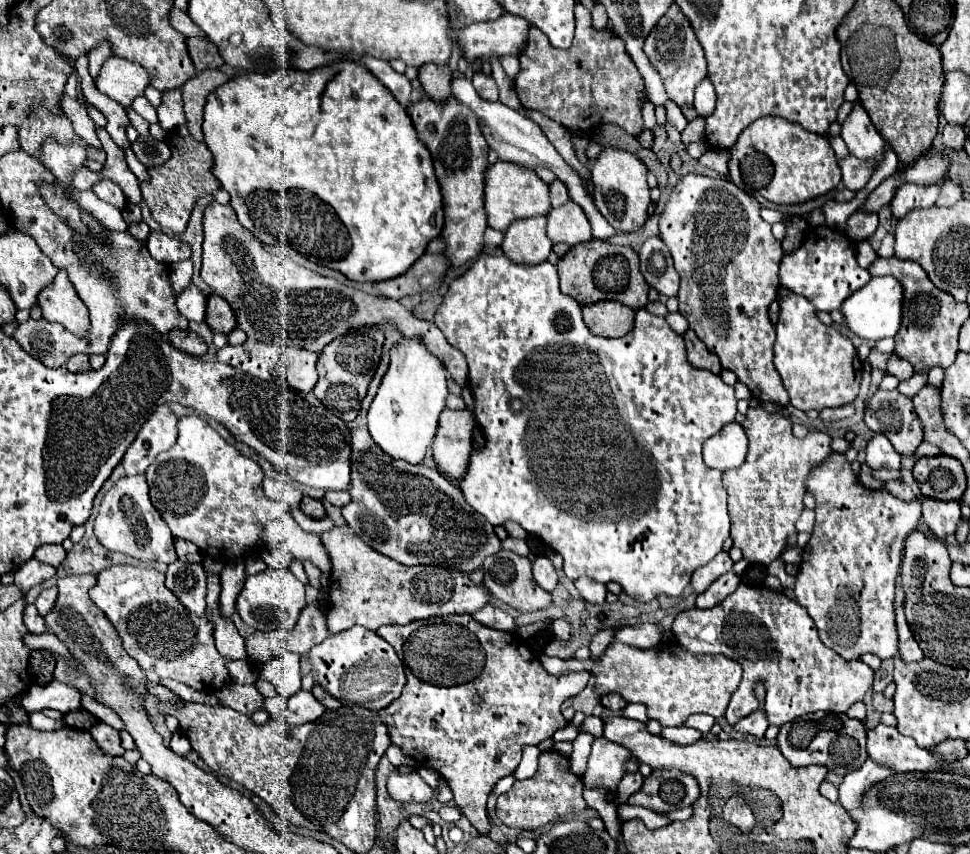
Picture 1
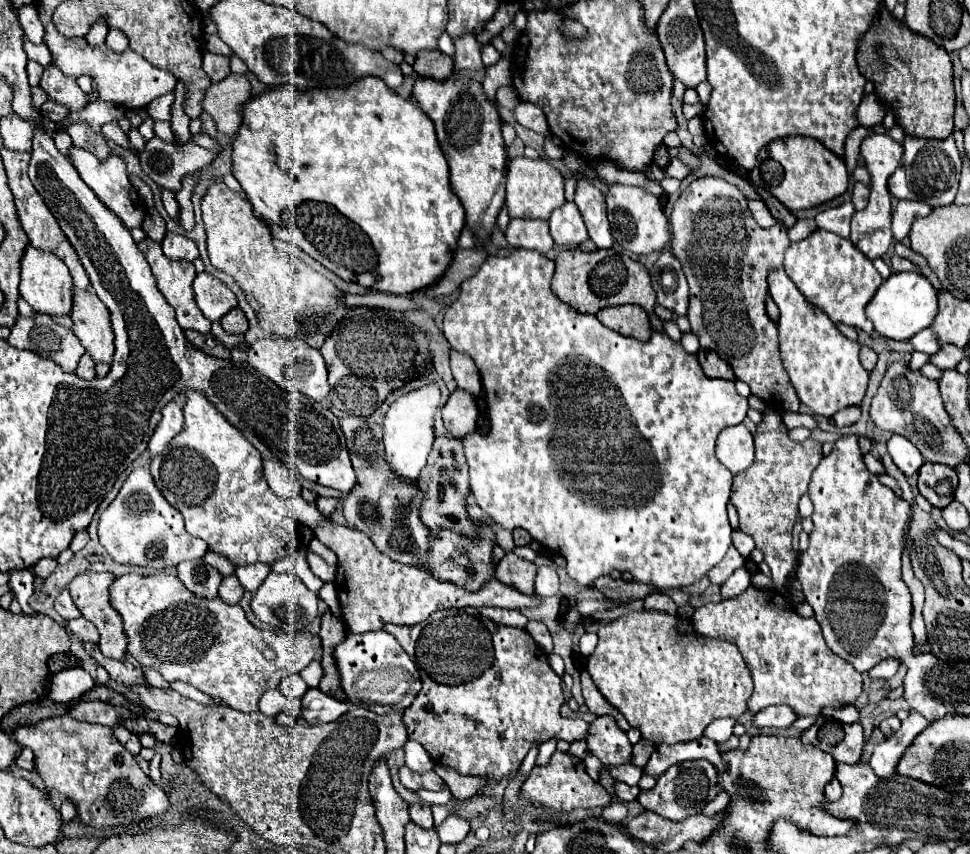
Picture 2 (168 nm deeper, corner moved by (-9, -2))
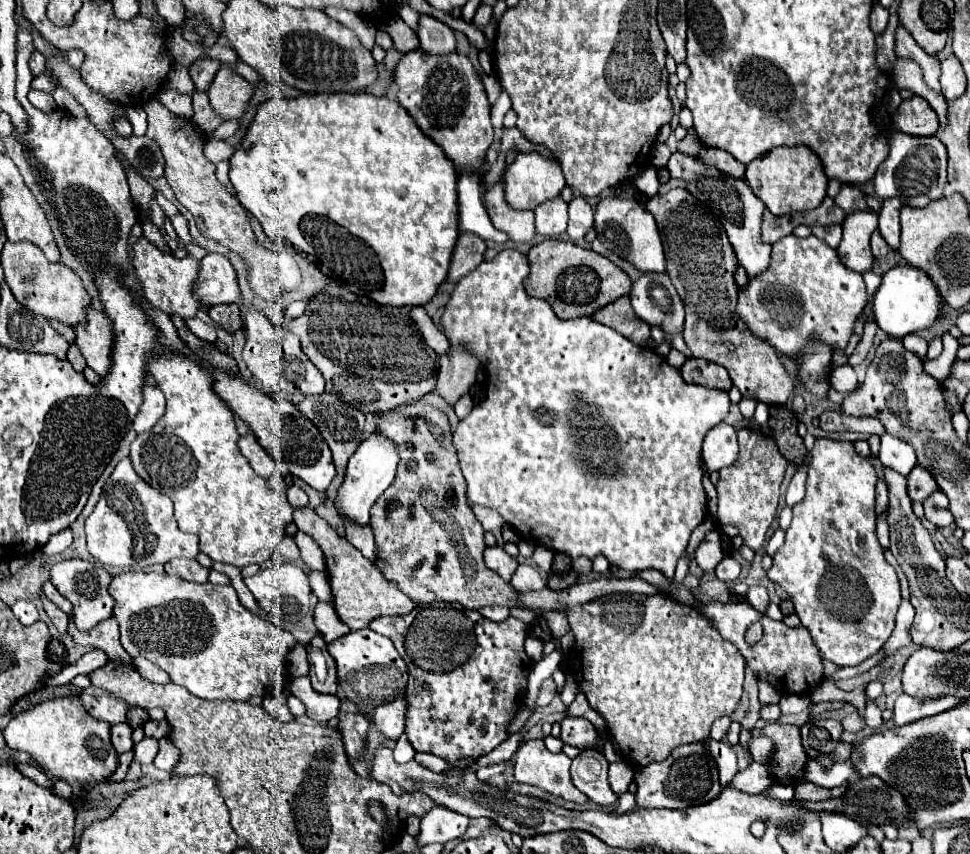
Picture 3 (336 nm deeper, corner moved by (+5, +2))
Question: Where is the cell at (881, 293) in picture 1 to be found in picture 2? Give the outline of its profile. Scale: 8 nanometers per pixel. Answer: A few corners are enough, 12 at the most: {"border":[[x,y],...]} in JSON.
{"border":[[892,273],[866,307],[896,341],[930,327],[938,293],[920,273]]}

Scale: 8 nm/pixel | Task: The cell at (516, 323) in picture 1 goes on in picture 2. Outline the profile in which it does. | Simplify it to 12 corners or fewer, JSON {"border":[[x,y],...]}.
{"border":[[488,257],[444,315],[480,371],[472,495],[660,591],[732,545],[734,381]]}

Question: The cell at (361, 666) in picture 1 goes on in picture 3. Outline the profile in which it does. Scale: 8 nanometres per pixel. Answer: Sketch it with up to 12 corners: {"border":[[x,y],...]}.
{"border":[[372,629],[332,641],[338,693],[360,711],[404,695],[406,663]]}

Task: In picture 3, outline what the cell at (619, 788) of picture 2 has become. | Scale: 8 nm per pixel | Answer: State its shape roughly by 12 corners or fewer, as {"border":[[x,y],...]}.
{"border":[[596,749],[572,761],[572,781],[598,805],[614,805],[608,761]]}

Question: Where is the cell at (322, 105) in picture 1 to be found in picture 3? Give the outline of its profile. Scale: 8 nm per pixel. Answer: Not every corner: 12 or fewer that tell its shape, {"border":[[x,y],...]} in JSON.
{"border":[[396,99],[258,105],[238,201],[338,285],[424,305],[456,173]]}

